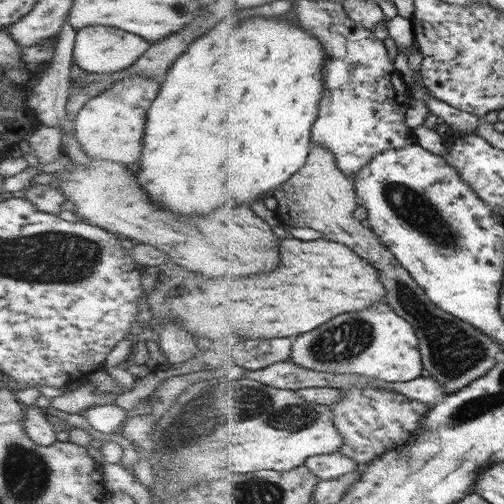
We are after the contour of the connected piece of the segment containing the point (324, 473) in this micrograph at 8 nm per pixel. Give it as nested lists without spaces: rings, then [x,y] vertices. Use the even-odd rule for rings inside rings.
[[[335,452],[334,454],[310,457],[306,466],[311,468],[312,472],[317,474],[322,481],[326,481],[342,478],[345,474],[350,474],[361,468],[362,464],[347,454]]]

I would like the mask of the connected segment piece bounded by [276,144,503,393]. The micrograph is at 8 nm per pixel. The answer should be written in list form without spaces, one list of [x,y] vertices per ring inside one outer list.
[[[317,144],[311,151],[307,165],[276,192],[282,202],[280,210],[286,210],[276,212],[277,218],[285,228],[319,230],[330,240],[351,246],[358,254],[374,263],[381,270],[383,281],[387,284],[390,306],[416,327],[421,338],[426,376],[436,377],[450,392],[457,393],[495,368],[497,361],[494,356],[503,351],[503,346],[478,327],[472,326],[472,323],[439,307],[381,236],[373,229],[366,228],[362,220],[354,216],[360,204],[355,181],[341,169],[332,150]]]

